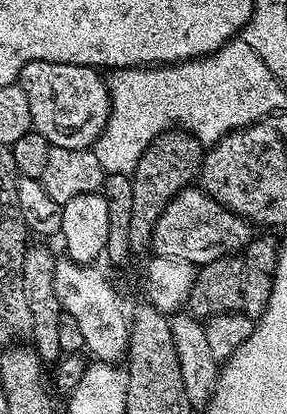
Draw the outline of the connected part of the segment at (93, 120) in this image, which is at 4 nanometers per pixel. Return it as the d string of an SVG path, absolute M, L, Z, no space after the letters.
M31 60L26 62L26 66L22 66L18 83L26 94L26 102L30 102L33 129L42 134L42 138L46 138L52 147L70 150L91 149L103 134L111 112L111 98L108 94L108 81L97 69L87 68L81 64Z

